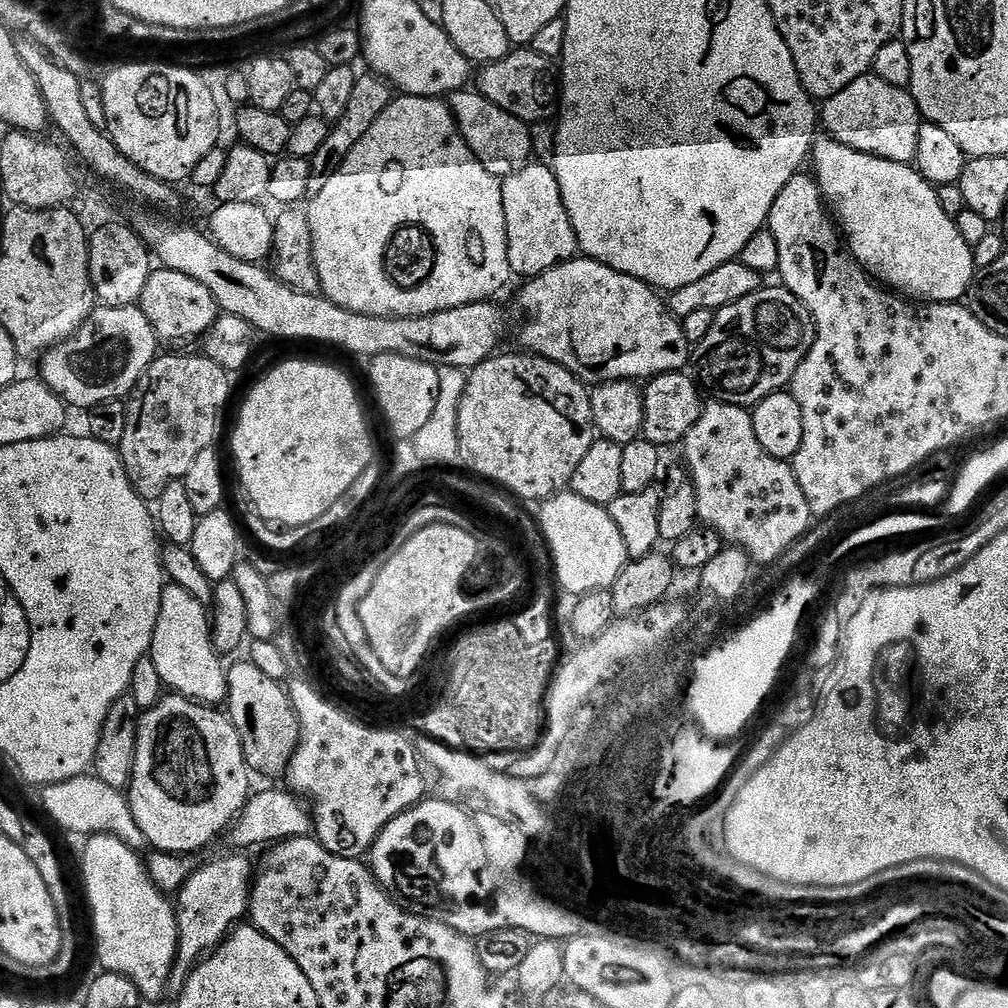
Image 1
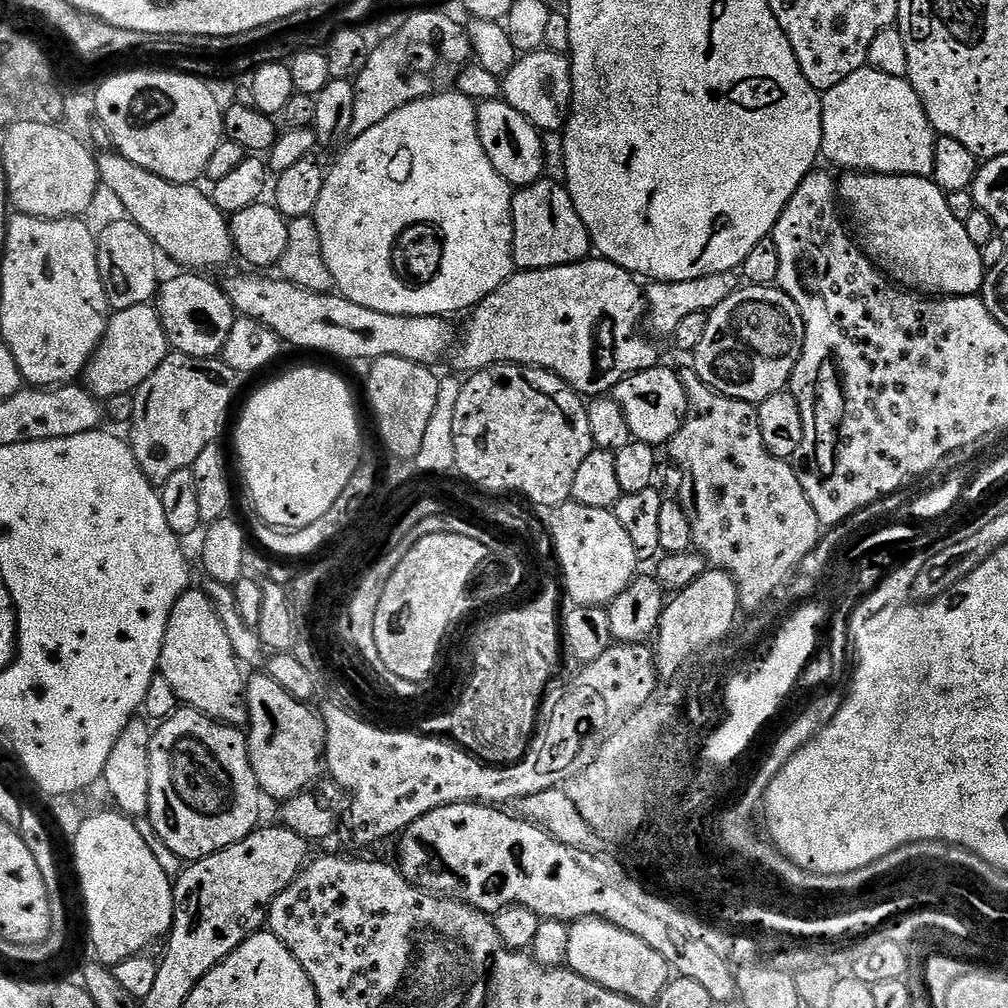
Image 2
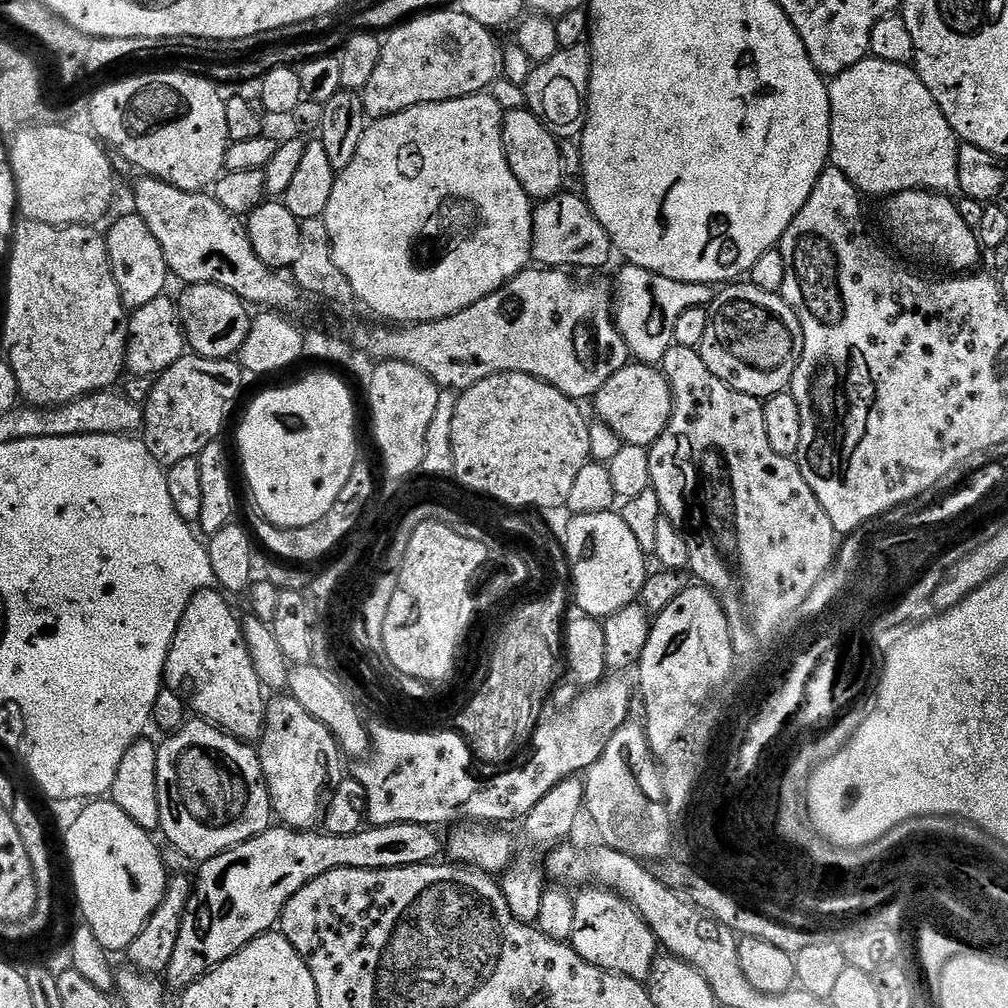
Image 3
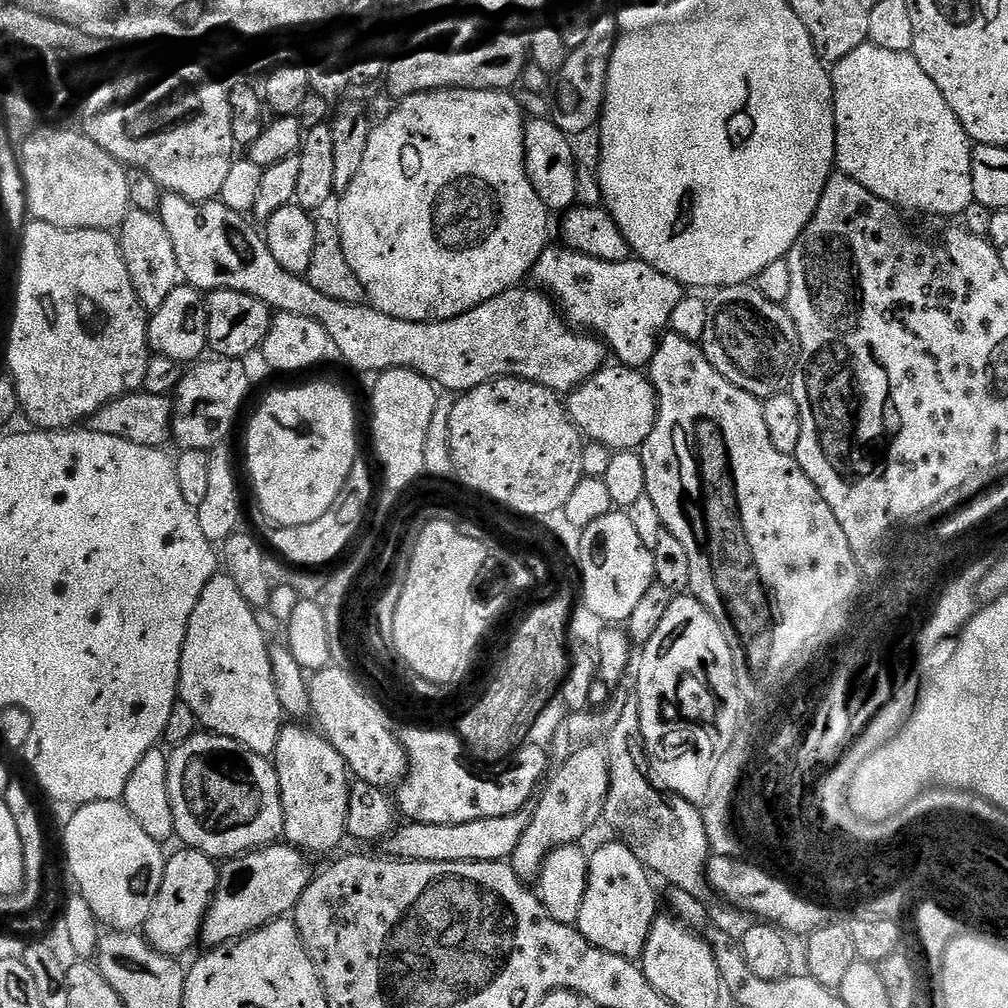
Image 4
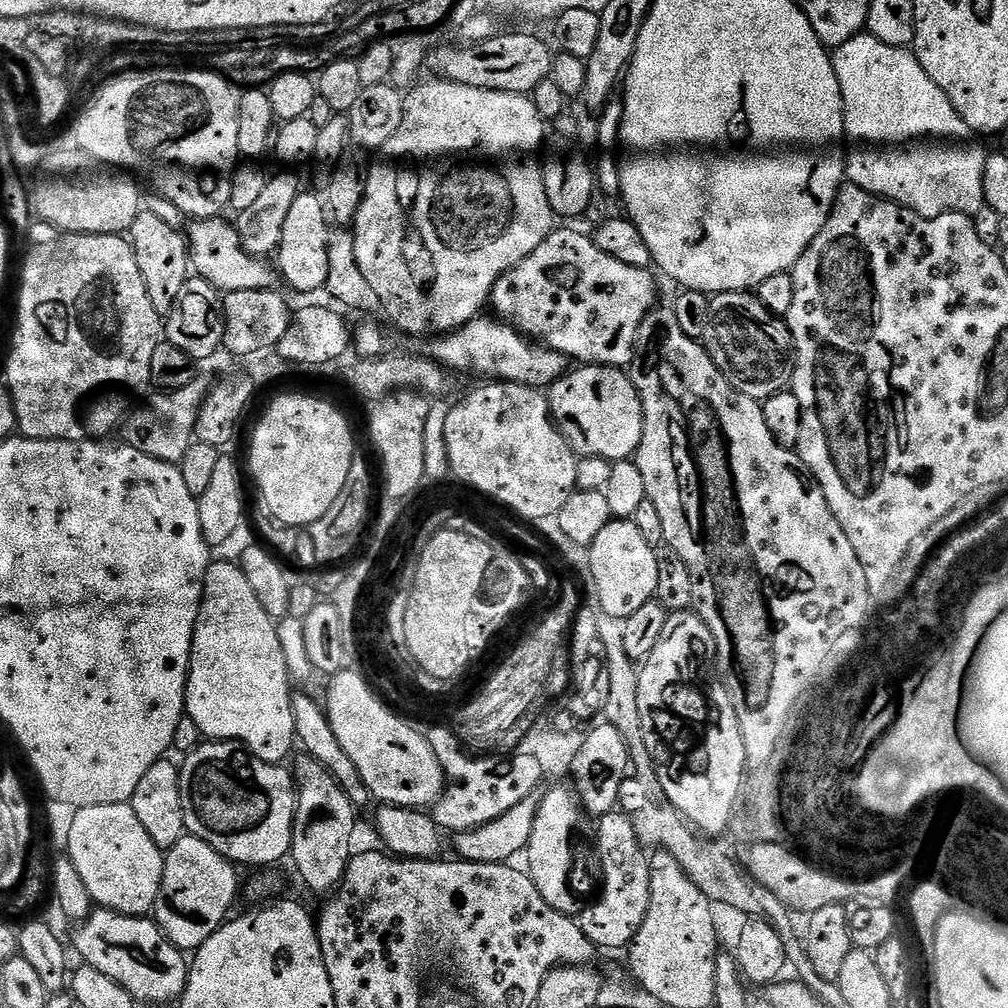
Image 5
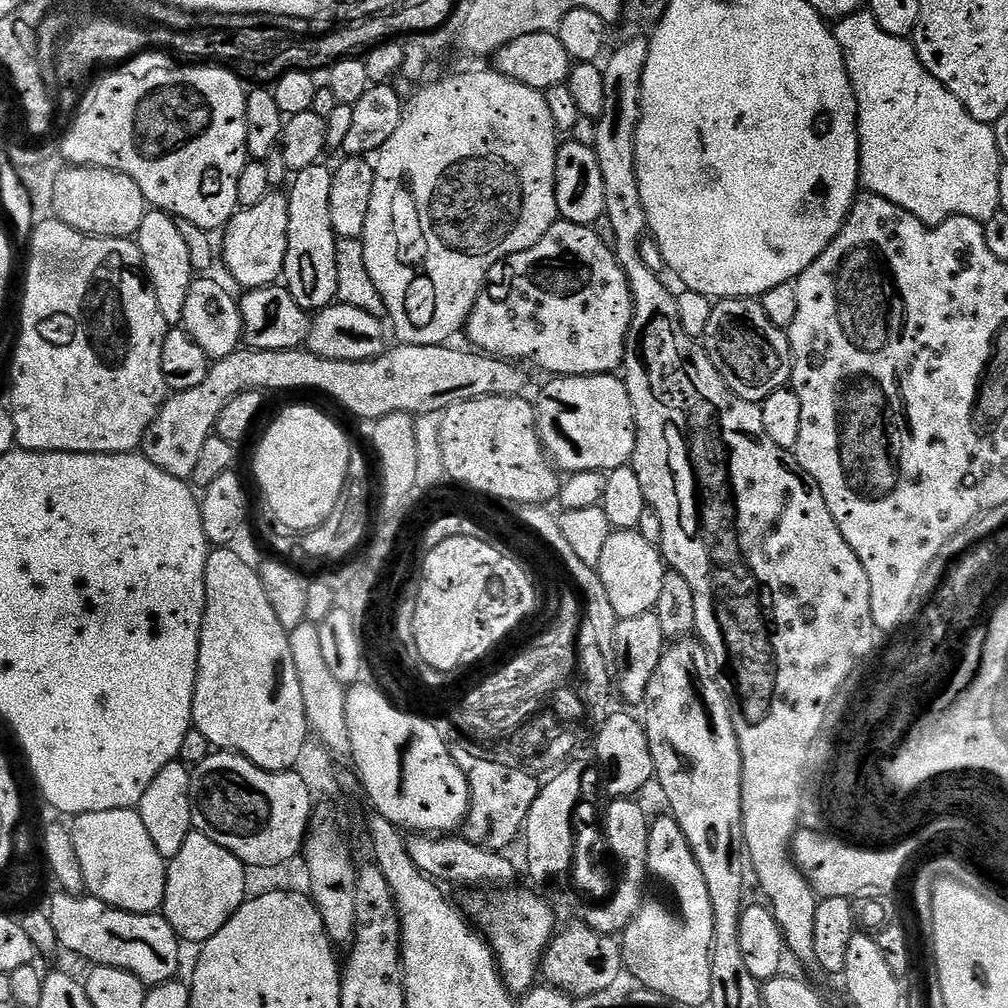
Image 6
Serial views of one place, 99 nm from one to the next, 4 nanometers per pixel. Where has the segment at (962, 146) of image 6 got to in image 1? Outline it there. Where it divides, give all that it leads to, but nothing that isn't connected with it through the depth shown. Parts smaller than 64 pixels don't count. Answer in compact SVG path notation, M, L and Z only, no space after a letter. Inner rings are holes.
M874 74L850 82L846 90L834 94L822 104L822 128L829 137L842 146L850 146L859 152L874 154L890 162L912 164L916 159L916 135L922 117L916 109L908 88L890 86Z

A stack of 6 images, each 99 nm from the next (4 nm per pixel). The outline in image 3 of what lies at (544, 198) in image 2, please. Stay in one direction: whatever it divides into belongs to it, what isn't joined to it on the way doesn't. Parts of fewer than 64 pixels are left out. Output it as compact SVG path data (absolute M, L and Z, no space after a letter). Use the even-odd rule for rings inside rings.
M561 191L548 200L541 200L532 209L532 260L537 265L557 270L576 270L572 268L604 268L608 259L614 256L612 239L610 234L594 218L588 201L583 195L576 195L572 192Z

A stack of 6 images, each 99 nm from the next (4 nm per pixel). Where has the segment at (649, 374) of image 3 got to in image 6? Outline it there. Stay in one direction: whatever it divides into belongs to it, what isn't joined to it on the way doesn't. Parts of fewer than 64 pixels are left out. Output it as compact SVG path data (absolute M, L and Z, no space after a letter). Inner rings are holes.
M609 374L557 376L549 381L535 401L536 430L553 465L564 474L582 470L610 473L625 467L636 449L636 415L623 379Z

